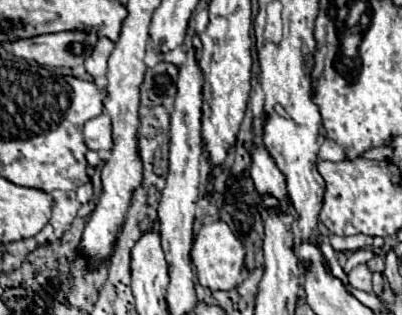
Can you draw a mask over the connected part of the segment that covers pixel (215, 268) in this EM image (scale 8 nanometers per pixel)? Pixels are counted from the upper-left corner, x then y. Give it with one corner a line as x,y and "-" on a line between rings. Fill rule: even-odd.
223,221
203,225
191,247
191,263
195,265
197,281
203,287
209,287
211,291
217,291
217,289
229,291
235,287
235,283
241,275
241,269
243,269
243,257
245,257
243,243
233,235
229,225

